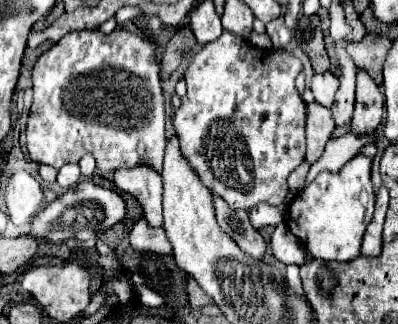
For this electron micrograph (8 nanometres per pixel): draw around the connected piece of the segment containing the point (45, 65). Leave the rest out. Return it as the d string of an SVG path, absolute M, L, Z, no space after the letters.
M98 30L72 32L36 60L32 84L34 102L26 126L26 146L34 162L48 164L58 170L68 162L80 162L84 154L92 154L102 172L132 168L136 164L152 164L160 172L166 146L166 116L160 88L160 68L150 40L142 40L126 30L114 30L110 34L100 34Z

